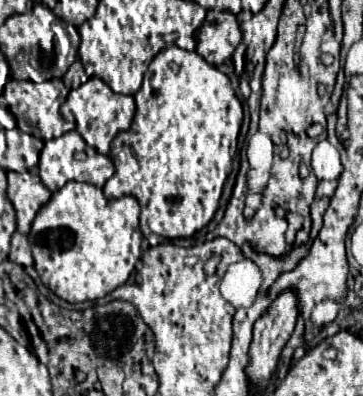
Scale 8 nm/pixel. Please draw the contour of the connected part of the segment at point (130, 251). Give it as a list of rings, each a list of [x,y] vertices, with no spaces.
[[[71,181],[63,189],[55,191],[51,199],[39,209],[39,215],[35,217],[33,227],[29,231],[29,239],[33,245],[35,269],[41,281],[55,295],[69,303],[95,301],[123,285],[141,257],[143,235],[139,229],[139,203],[131,195],[125,195],[121,199],[105,199],[99,187],[91,183]]]

